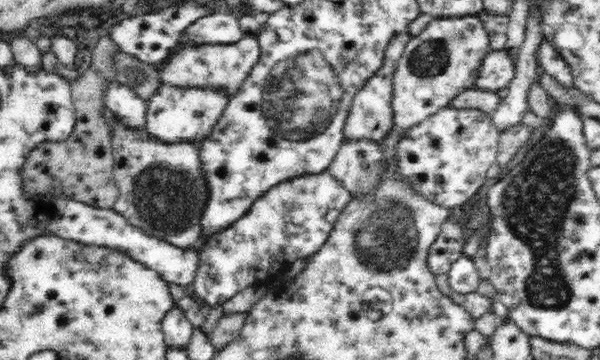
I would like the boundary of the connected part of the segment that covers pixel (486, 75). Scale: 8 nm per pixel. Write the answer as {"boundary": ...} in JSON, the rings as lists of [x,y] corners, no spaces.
{"boundary":[[[506,49],[491,51],[483,61],[482,75],[476,88],[484,90],[500,90],[508,88],[515,79],[518,64],[516,55]]]}

